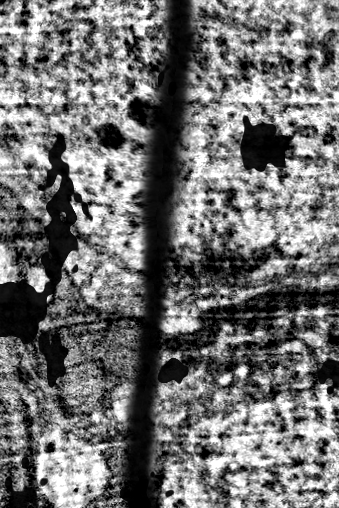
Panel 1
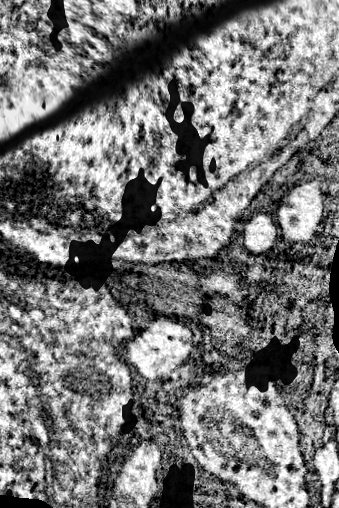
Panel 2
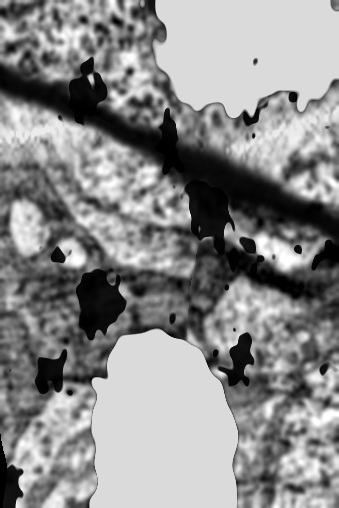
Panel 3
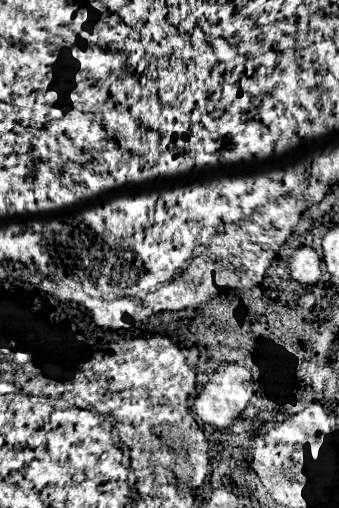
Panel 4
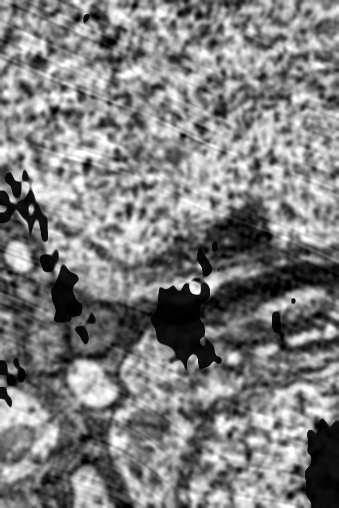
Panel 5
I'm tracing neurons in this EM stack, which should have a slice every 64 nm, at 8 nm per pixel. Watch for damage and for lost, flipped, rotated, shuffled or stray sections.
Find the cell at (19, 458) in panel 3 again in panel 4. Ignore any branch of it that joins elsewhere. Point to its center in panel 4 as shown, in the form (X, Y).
(293, 465)

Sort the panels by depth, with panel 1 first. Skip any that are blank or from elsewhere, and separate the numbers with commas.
1, 4, 5, 2, 3

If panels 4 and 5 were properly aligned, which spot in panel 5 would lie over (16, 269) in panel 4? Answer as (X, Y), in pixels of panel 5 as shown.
(296, 251)

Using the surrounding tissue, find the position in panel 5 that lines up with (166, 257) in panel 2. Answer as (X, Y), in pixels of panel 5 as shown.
(103, 296)

